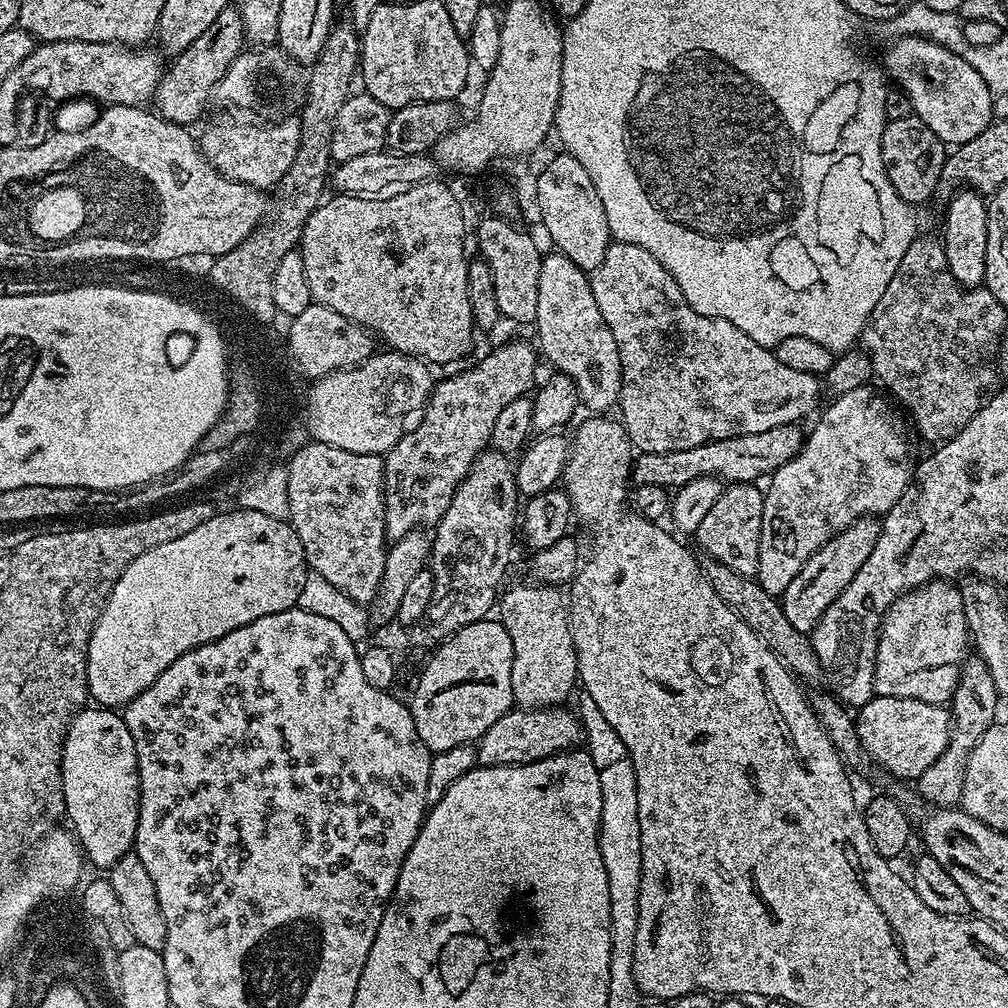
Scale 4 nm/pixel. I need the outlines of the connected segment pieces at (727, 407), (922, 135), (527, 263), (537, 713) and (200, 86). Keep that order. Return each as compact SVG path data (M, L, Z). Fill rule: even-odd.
M618 240L609 244L606 258L602 258L602 266L598 266L590 273L590 279L594 290L594 302L598 302L598 310L602 310L602 318L606 318L606 326L610 326L610 334L614 334L614 342L618 342L621 370L618 419L626 430L628 441L632 443L637 453L666 454L674 450L690 450L694 446L702 446L706 442L714 442L722 438L734 438L742 434L762 434L762 430L774 430L774 426L803 421L803 416L817 411L816 403L820 400L820 392L822 393L822 384L817 377L802 374L798 370L790 370L790 366L782 366L782 362L778 362L771 347L754 342L754 338L738 330L734 322L726 322L717 316L698 314L698 310L688 305L678 282L674 282L674 278L662 266L662 262L654 258L652 250L642 250L640 243L628 244L625 240Z
M915 114L906 118L889 120L882 130L882 166L886 170L886 178L890 178L890 186L898 190L898 198L907 204L919 206L924 204L936 188L941 187L940 175L946 155L946 145Z
M488 214L476 228L476 244L480 247L478 256L490 266L501 317L505 321L513 320L516 324L531 325L538 314L538 274L542 251L532 241L530 233L512 224L515 223L511 219Z
M564 706L546 708L513 707L511 712L502 714L486 734L482 734L476 745L476 763L482 768L518 766L539 760L550 760L561 752L575 749L582 740L582 729L577 713L567 712Z
M229 6L214 18L214 23L202 30L186 50L175 57L167 65L165 74L158 86L154 97L154 111L162 118L166 118L175 124L192 126L192 123L204 112L208 99L213 99L216 87L220 80L230 70L234 58L238 58L245 51L244 27L240 11L234 6Z

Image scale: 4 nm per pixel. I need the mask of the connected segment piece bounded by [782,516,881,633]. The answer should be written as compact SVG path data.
M864 516L861 520L854 521L846 526L834 538L830 538L816 553L807 560L794 574L794 582L786 586L782 597L784 613L790 621L790 626L799 632L811 633L813 626L826 614L830 602L842 594L846 586L850 586L854 574L862 567L862 562L870 558L870 550L874 550L874 542L878 542L881 521L879 519Z

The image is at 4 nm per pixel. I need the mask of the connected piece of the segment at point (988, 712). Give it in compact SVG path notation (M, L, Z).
M979 658L965 659L958 678L958 686L954 690L950 701L952 713L952 729L946 750L938 754L938 758L915 781L917 788L929 805L938 808L947 808L961 803L960 795L963 793L963 776L966 774L968 755L978 746L982 734L991 724L997 723L996 707L1002 704L1002 697L994 686L994 678L990 678L990 670L986 662Z

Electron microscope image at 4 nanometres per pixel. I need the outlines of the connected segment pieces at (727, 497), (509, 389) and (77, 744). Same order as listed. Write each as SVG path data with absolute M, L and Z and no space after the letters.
M729 483L721 491L718 502L706 510L706 518L694 533L694 540L700 543L699 551L705 556L730 566L734 574L755 577L758 568L758 542L762 538L762 506L764 492L756 489L755 483Z
M524 340L500 344L473 368L435 381L419 417L420 425L409 427L384 456L384 525L389 541L415 532L424 524L435 526L446 514L446 506L450 506L450 498L454 498L454 490L474 458L491 445L499 412L514 398L533 391L538 352L532 348Z
M85 706L72 717L71 722L68 723L68 732L64 736L64 749L60 755L60 769L62 770L62 786L64 787L64 810L67 816L67 819L72 819L72 824L70 823L71 831L74 833L77 840L80 841L81 849L86 857L87 863L92 864L96 868L101 868L101 870L107 870L114 866L114 862L118 862L118 858L125 856L127 852L133 851L134 845L136 843L136 827L138 826L138 814L140 813L140 779L138 778L138 754L134 750L134 738L130 738L130 730L126 726L123 715L119 711L113 710L111 708L106 708L103 706Z

